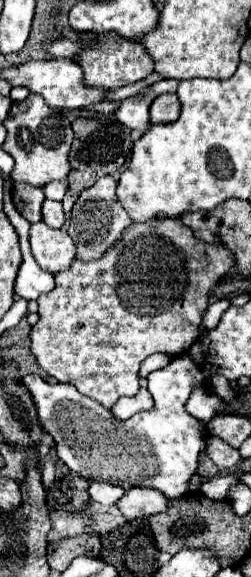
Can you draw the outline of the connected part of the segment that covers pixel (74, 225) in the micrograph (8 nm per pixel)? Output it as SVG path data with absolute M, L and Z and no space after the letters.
M112 175L100 177L92 187L88 187L86 191L80 193L80 197L78 197L78 201L74 203L74 209L72 209L72 219L70 219L68 235L76 243L76 251L78 251L76 259L92 261L92 259L102 257L102 253L108 247L112 247L112 243L116 239L120 239L122 231L130 223L132 223L132 219L122 209L122 205L118 203L118 197L116 197L116 179Z

